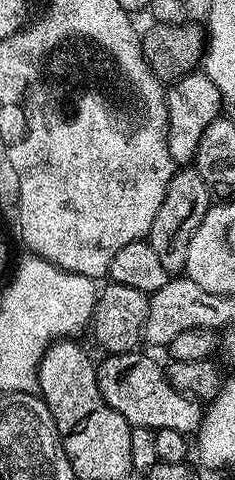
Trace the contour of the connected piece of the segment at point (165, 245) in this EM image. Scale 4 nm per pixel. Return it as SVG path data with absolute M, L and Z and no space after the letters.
M178 168L171 183L167 183L167 195L163 195L163 204L155 214L155 223L151 223L147 238L155 256L163 262L163 267L167 267L170 275L184 274L191 235L195 235L199 223L203 223L203 215L207 215L210 204L209 188L207 183L203 183L203 175L199 175L197 168Z

